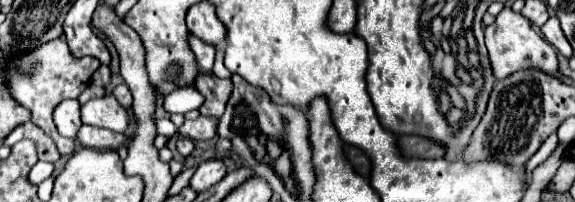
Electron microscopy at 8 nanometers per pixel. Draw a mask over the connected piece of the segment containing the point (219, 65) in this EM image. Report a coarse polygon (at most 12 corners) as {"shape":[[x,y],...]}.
{"shape":[[216,51],[212,73],[216,77],[232,77],[224,67],[224,51]]}

